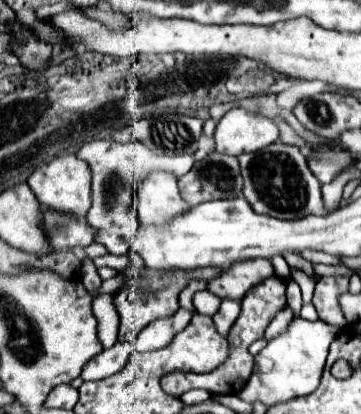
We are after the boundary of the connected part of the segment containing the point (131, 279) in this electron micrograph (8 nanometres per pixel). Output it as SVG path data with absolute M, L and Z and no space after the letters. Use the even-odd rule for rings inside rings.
M127 265L123 271L119 271L119 275L125 277L125 283L113 293L113 303L119 313L119 341L135 341L151 321L171 317L179 309L179 293L189 285L189 281L201 279L209 283L221 271L223 267L207 267L195 269L191 273L175 273L175 277L163 277L163 273L155 273L155 269L135 269Z

